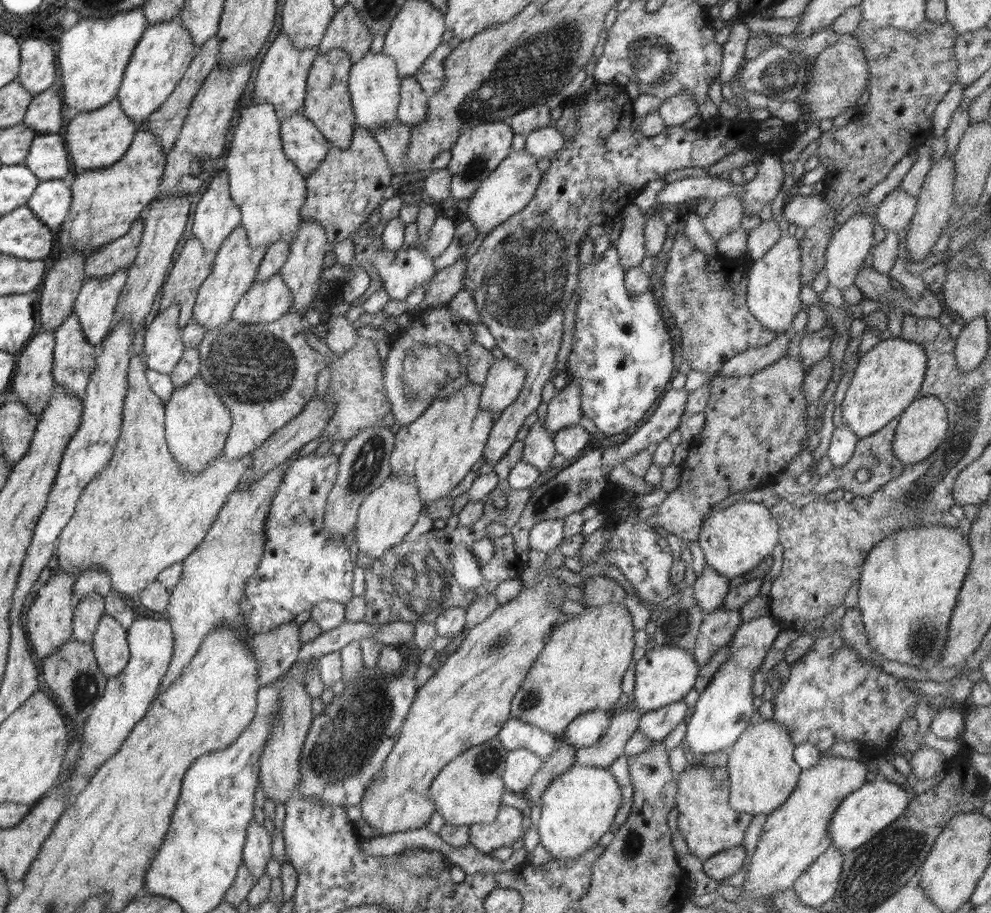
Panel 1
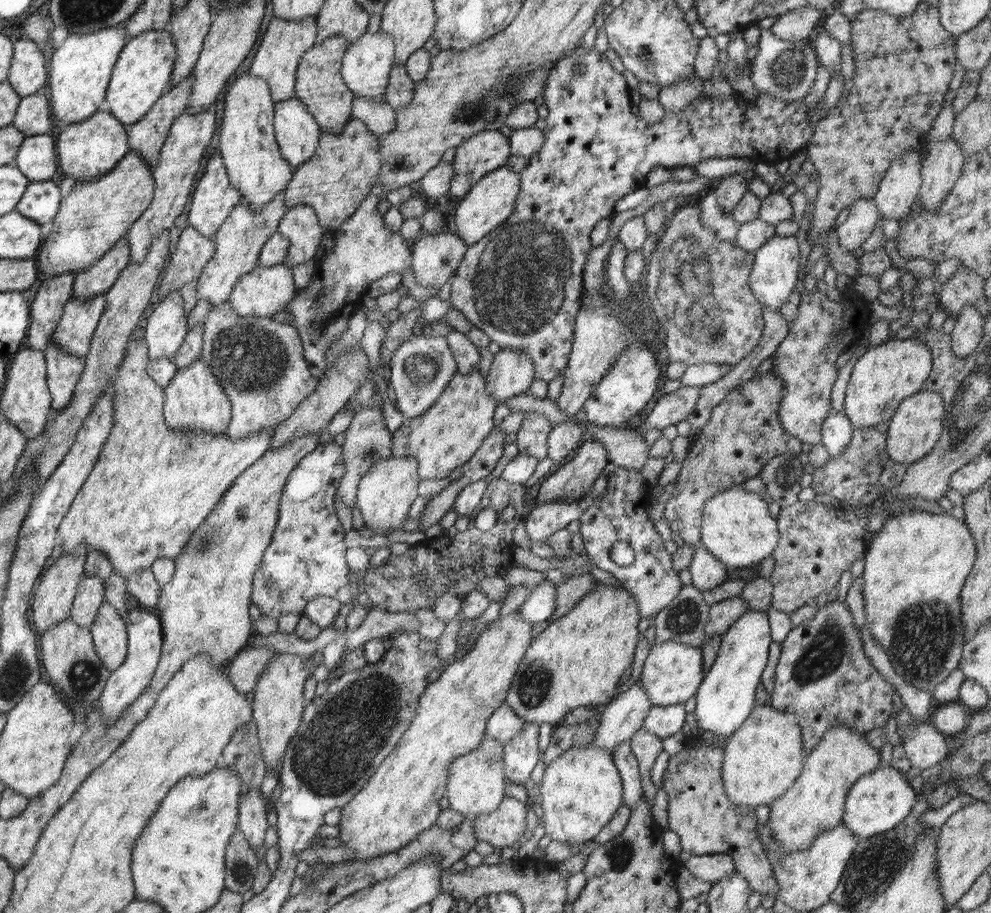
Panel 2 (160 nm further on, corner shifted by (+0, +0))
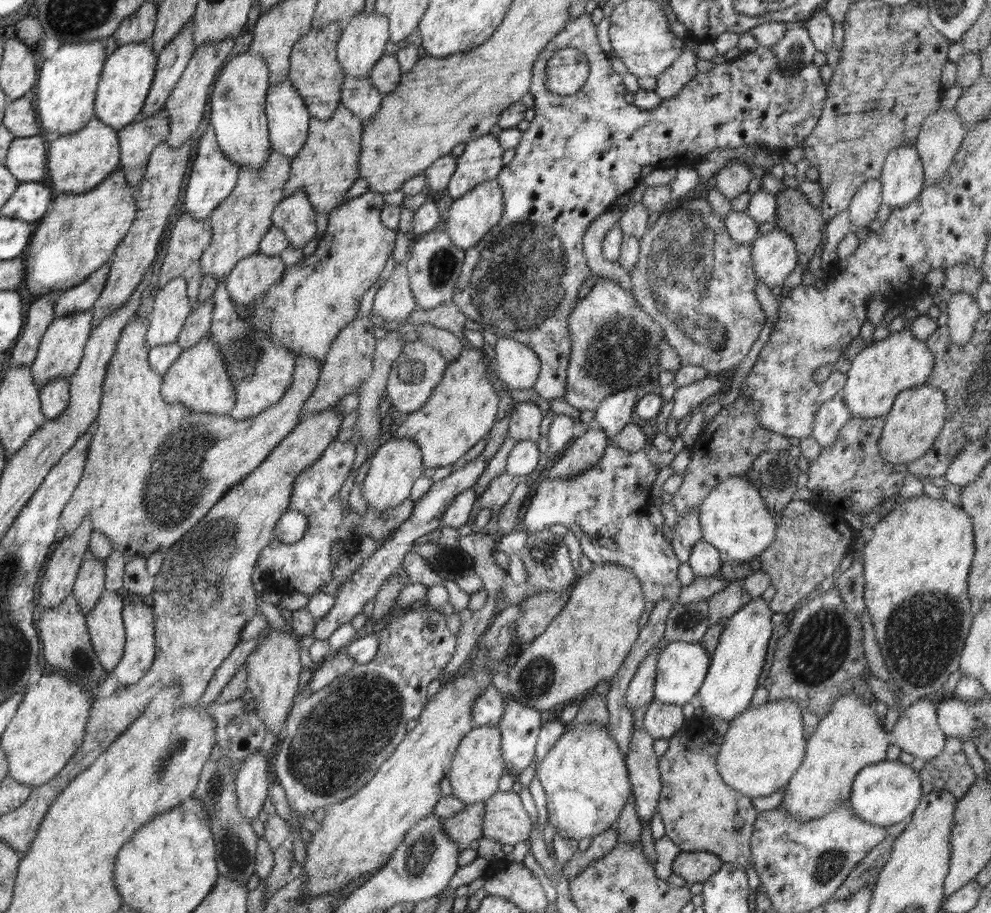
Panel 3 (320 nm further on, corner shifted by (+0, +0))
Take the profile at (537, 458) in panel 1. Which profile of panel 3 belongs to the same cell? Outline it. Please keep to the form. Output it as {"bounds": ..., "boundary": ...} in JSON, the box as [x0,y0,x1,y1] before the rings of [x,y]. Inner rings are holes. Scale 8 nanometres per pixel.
{"bounds":[509,400,543,444],"boundary":[[[530,400],[518,403],[509,417],[509,437],[516,442],[530,440],[534,444],[540,443],[540,426],[543,419],[540,408]]]}

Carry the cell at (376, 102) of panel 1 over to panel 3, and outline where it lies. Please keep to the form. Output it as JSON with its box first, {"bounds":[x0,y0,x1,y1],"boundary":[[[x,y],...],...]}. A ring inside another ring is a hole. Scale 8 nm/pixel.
{"bounds":[337,11,391,78],"boundary":[[[360,11],[343,27],[342,38],[337,46],[337,59],[346,75],[369,78],[372,67],[380,56],[391,51],[390,30],[387,16],[380,13]]]}

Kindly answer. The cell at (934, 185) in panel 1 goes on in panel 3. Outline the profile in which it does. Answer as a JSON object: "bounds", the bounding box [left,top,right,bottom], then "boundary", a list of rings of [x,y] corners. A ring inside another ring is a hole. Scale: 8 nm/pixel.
{"bounds":[914,107,966,186],"boundary":[[[938,107],[924,119],[914,147],[923,164],[926,186],[944,180],[966,133],[954,108],[943,110]]]}

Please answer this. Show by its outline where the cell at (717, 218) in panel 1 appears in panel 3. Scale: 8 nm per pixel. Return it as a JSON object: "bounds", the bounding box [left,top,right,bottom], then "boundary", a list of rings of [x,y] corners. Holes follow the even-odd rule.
{"bounds":[716,160,753,200],"boundary":[[[732,160],[717,172],[716,189],[730,200],[736,198],[739,194],[745,193],[753,178],[753,174],[747,165]]]}

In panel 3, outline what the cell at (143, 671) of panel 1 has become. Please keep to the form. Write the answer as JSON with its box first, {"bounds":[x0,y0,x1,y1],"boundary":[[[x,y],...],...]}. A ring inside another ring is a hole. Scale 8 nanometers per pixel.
{"bounds":[110,601,156,686],"boundary":[[[150,601],[125,602],[123,608],[125,626],[124,656],[110,672],[117,678],[118,686],[133,685],[151,668],[156,656],[153,607]]]}

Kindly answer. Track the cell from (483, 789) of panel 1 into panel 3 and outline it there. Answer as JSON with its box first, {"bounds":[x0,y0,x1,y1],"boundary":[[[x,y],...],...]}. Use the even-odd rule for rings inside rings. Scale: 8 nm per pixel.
{"bounds":[450,727,506,805],"boundary":[[[472,727],[457,746],[450,769],[450,784],[453,795],[465,805],[485,802],[498,791],[498,780],[506,773],[501,747],[501,732],[498,727]]]}

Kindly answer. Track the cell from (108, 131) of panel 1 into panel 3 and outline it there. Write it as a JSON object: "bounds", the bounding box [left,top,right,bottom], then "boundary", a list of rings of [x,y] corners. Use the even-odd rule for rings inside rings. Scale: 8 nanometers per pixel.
{"bounds":[47,117,120,194],"boundary":[[[92,117],[82,130],[58,137],[47,146],[48,176],[53,190],[65,194],[80,194],[97,188],[119,168],[120,151],[118,130]]]}

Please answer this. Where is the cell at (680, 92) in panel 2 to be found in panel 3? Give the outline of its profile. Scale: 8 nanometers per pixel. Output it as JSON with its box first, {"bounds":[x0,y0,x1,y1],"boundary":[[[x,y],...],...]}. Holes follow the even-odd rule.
{"bounds":[653,46,698,99],"boundary":[[[686,46],[680,56],[657,78],[653,90],[661,99],[677,95],[690,80],[698,74],[696,71],[698,57]]]}

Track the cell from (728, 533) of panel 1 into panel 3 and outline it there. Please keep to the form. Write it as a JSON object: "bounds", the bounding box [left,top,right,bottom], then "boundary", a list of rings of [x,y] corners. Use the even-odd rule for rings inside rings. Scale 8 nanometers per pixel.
{"bounds":[698,476,777,561],"boundary":[[[731,476],[717,484],[703,500],[698,516],[702,539],[717,548],[724,558],[751,561],[774,542],[777,526],[773,509],[758,491],[745,476]]]}

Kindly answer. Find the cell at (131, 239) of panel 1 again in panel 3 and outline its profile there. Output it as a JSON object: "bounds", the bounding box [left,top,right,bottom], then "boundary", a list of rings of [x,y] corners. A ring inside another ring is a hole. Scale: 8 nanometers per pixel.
{"bounds":[55,259,112,318],"boundary":[[[111,259],[88,276],[86,280],[79,282],[74,288],[59,292],[55,304],[55,318],[91,310],[105,287],[110,263],[112,263]]]}

